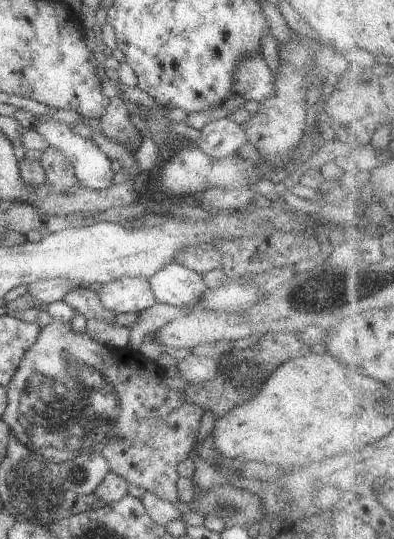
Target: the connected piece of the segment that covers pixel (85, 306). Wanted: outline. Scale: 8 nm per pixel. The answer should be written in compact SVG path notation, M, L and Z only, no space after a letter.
M78 286L75 289L71 289L69 293L65 293L62 302L74 311L81 313L85 320L97 318L109 326L115 326L112 325L114 311L105 309L101 305L97 291L92 292L86 287Z

